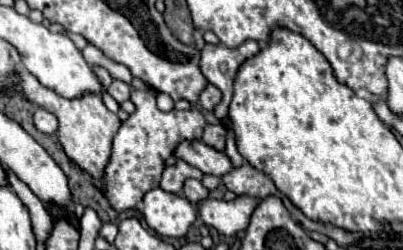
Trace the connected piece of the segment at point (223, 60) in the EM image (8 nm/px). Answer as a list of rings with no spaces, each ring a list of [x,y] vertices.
[[[255,40],[243,42],[239,48],[227,48],[223,44],[205,44],[205,48],[201,50],[201,72],[213,86],[217,86],[223,92],[221,104],[213,110],[217,118],[225,118],[229,110],[233,98],[233,82],[239,66],[255,54],[259,54],[259,44]]]

